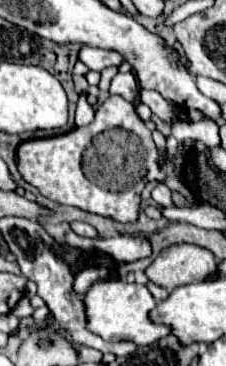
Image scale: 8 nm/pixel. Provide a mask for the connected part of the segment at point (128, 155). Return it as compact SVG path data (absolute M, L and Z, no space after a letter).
M110 95L96 109L96 119L90 125L48 139L24 141L18 147L18 171L26 183L56 203L110 217L118 223L136 223L144 185L172 169L170 165L158 167L156 157L152 131L148 133L134 105Z

